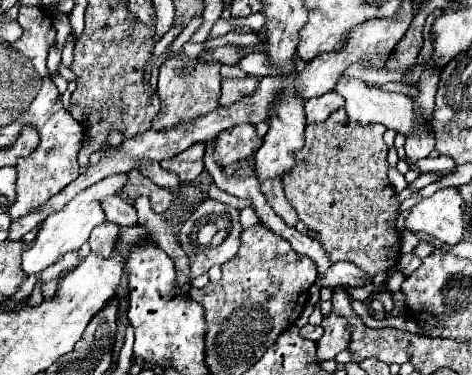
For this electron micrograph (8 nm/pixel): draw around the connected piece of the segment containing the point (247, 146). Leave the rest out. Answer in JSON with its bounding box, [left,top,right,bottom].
[217,124,263,166]

